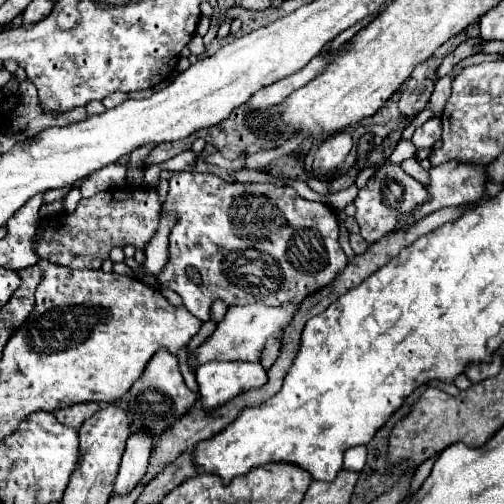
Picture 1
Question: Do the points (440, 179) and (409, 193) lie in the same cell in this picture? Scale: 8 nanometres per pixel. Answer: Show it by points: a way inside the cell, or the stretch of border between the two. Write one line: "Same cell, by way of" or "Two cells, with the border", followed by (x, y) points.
Two cells, with the border (392, 233), (401, 218), (411, 213), (415, 206), (424, 204), (429, 200), (430, 194), (427, 192), (425, 185)

